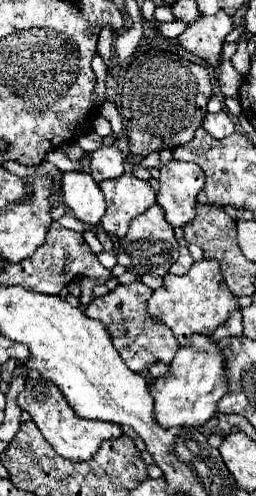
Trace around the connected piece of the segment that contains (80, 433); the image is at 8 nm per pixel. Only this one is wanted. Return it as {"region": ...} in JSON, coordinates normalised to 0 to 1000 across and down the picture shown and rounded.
{"region":[[[105,764],[98,784],[66,800],[66,817],[121,837],[129,853],[160,865],[168,881],[207,897],[207,905],[238,921],[277,925],[277,929],[340,929],[348,921],[363,921],[379,913],[379,905],[402,889],[457,885],[473,877],[473,861],[449,853],[309,845],[285,833],[285,825],[262,817],[262,808],[246,808],[238,788],[168,764]]]}

